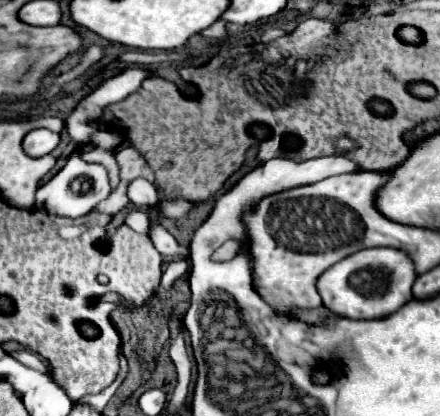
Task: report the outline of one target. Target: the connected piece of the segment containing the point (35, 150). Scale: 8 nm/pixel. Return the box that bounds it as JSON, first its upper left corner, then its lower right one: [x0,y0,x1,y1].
[24,128,60,158]

